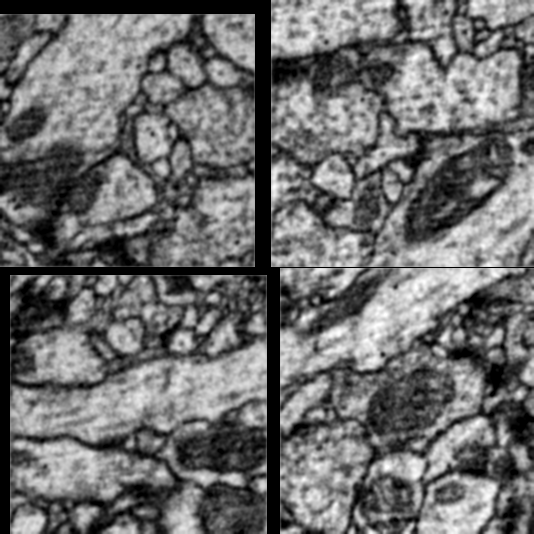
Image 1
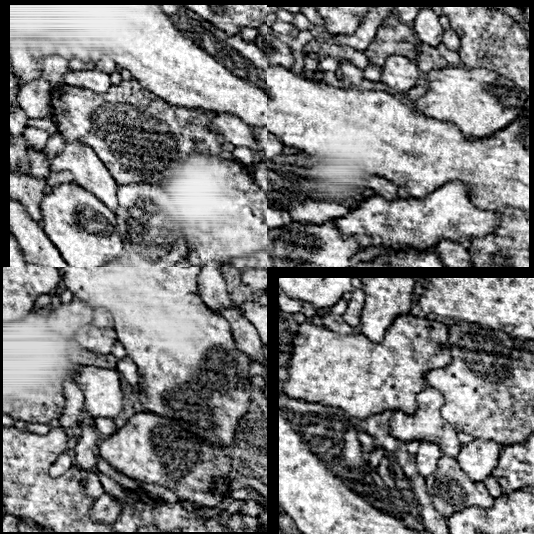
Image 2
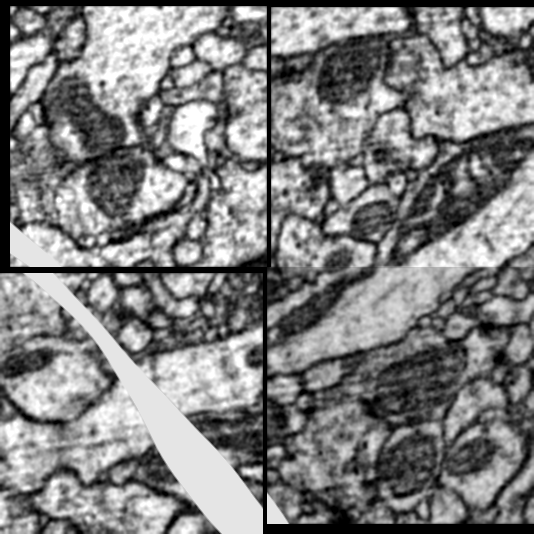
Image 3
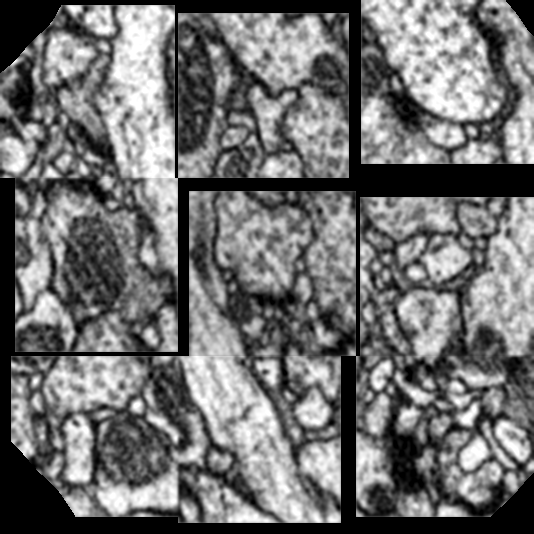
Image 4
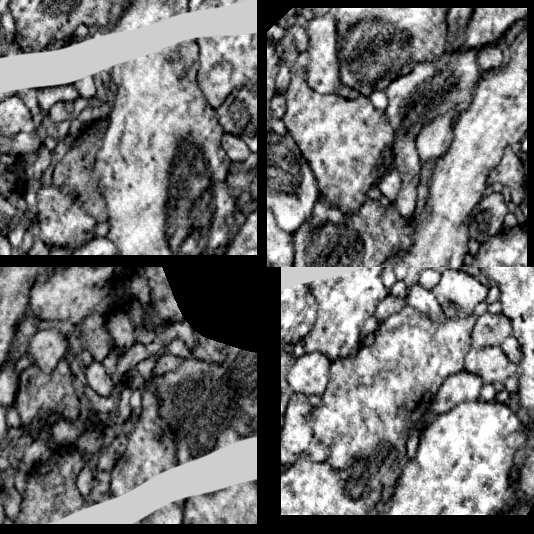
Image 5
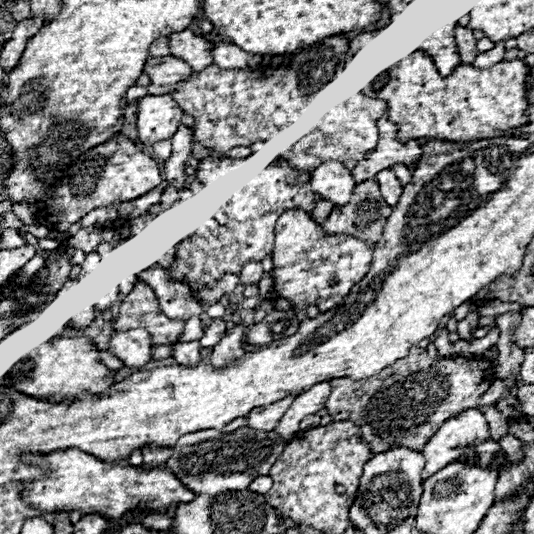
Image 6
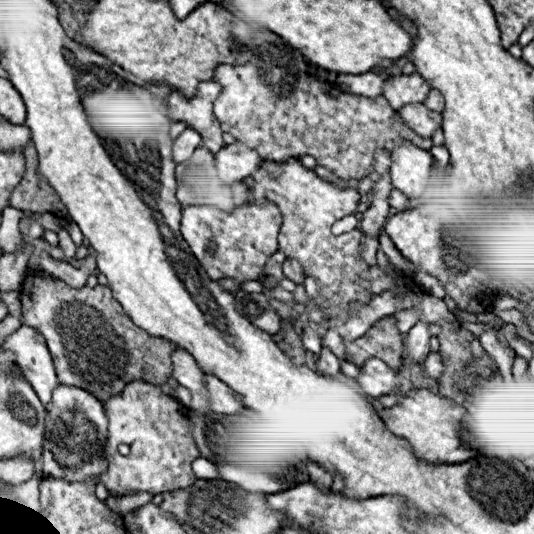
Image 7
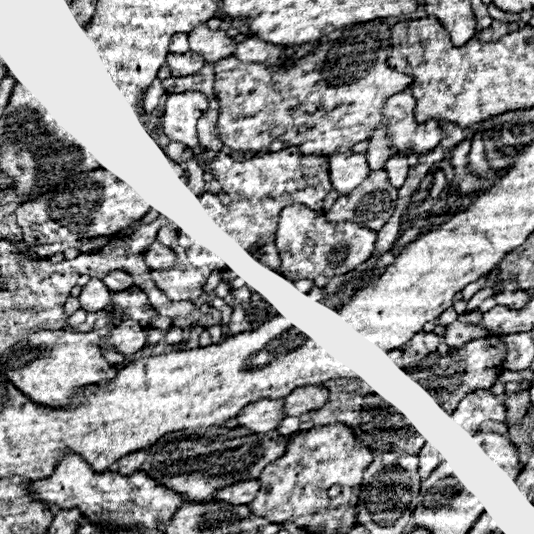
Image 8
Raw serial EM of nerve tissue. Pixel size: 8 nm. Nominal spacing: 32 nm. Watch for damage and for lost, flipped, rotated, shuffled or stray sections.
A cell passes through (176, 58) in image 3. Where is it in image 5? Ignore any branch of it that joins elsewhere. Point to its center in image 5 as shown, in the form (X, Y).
(512, 348)

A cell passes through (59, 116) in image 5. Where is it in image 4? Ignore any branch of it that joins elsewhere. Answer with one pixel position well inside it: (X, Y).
(63, 160)

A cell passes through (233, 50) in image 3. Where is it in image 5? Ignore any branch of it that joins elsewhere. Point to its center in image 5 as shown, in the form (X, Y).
(491, 363)

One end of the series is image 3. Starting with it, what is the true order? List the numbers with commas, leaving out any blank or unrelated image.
3, 8, 2, 7, 6, 1, 4, 5

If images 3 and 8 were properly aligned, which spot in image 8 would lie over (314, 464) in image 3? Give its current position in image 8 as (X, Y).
(296, 491)

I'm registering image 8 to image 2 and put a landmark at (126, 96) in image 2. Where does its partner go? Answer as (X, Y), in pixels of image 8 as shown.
(428, 347)

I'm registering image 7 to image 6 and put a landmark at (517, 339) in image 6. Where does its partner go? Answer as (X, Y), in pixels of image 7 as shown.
(14, 244)

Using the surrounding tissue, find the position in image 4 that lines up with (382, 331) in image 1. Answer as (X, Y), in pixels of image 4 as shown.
(164, 232)

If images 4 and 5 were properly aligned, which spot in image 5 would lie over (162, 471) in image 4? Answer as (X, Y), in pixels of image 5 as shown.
(404, 35)

